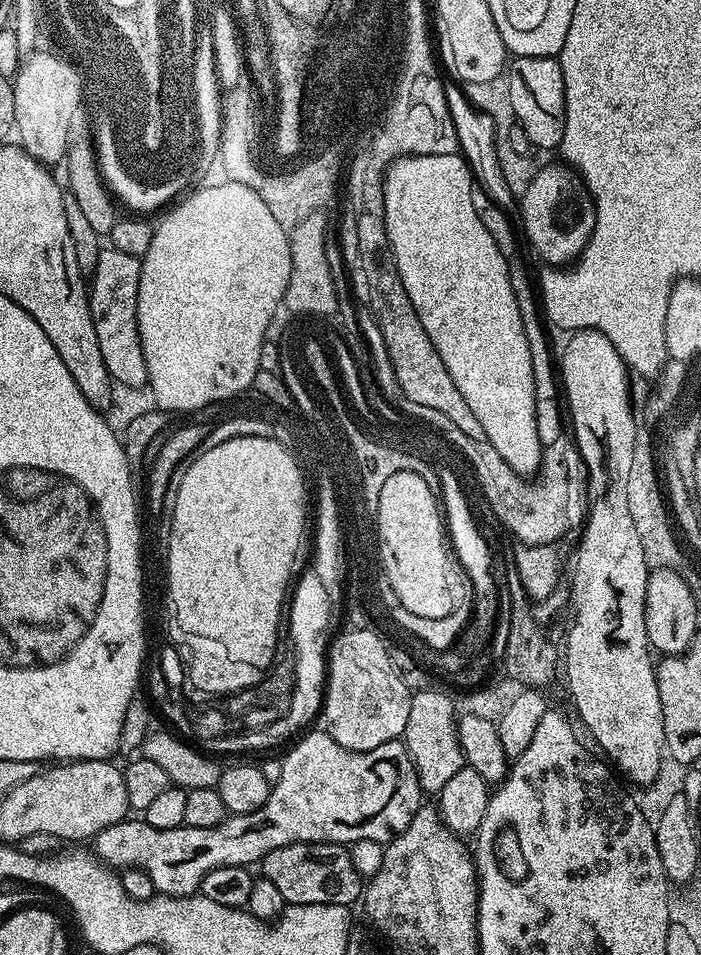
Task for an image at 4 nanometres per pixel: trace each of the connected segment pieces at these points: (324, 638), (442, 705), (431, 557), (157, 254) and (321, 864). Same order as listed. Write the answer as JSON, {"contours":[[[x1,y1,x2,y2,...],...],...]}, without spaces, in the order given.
{"contours":[[[301,575,295,581,286,624,287,627,288,624,292,627,292,641,300,644,300,692,296,692,296,704,292,704,292,712,288,712,288,720,284,720,284,724,276,724,276,728,269,728,269,732,252,736,252,740,248,740,248,754,258,754,263,748,276,748,283,740,291,741,297,733,311,725,308,723,315,716,317,719,325,700,326,657,329,655,330,629,326,626,326,604,325,600,322,600,322,587,315,576]],[[438,688,415,691,410,704,410,716,402,735,404,744,419,774,420,787,425,792,438,794,451,775,465,767,464,755,457,738,457,713,451,698]],[[400,472,391,475,389,479,387,479,386,484,382,488,381,496,378,498,378,511,379,511,379,531,380,531,380,554,381,554,381,562,385,568,386,578,389,579,390,586,393,587,394,594,397,595,398,602,406,608,406,610,410,610,413,614,418,614,419,617,425,618,445,618,446,615,450,614,453,605,454,599,452,599,452,588,448,585,448,556,450,560,450,548,446,543,446,524,442,519,442,508,438,503,438,496,435,491,432,491,430,486,427,485,426,482,423,481,421,477,416,473,410,472]],[[223,182,224,184,212,184,209,188,200,186,191,194,172,208,157,223,152,230,150,238,150,250,140,261,140,277,138,278,138,334,142,342,142,354,146,358,147,387,152,387,152,396,155,407,169,413,196,412,207,404,216,404,219,400,228,400,239,392,244,392,253,387,256,372,260,370,259,354,266,337,269,335,268,327,272,319,277,318,284,303,286,286,290,282,290,270,292,269,292,255,290,254,289,233,278,226,274,213,264,208,260,194,248,189,246,185]],[[291,844,270,850,262,861,263,879,274,882,275,888,282,893,285,905,289,904,342,904,352,906,362,896,362,877,354,868,349,849,343,844]]]}

